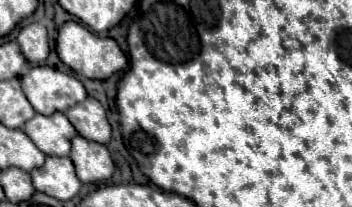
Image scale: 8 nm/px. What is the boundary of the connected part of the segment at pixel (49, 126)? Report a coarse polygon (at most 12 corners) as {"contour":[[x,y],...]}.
{"contour":[[62,111],[36,113],[24,133],[44,155],[70,153],[76,129]]}

